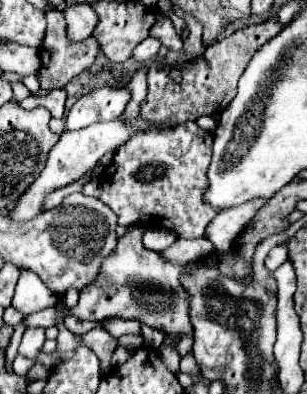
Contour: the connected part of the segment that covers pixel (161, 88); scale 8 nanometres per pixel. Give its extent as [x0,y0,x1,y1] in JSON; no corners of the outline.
[139,17,283,129]

